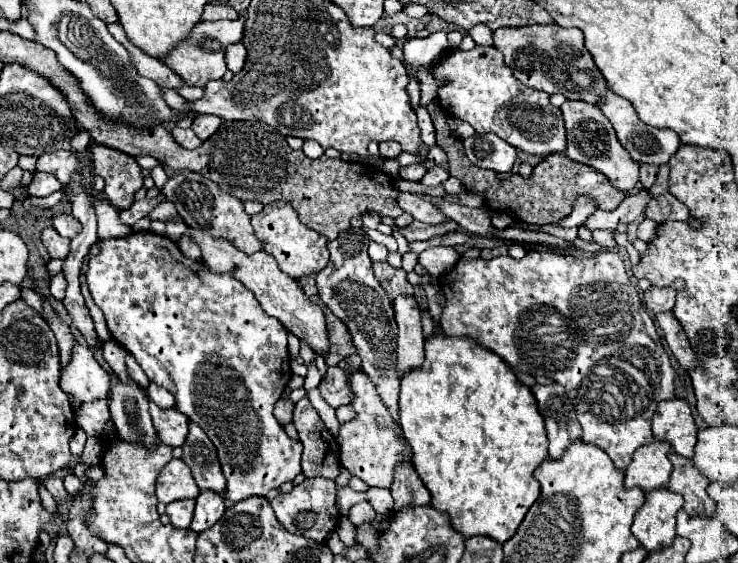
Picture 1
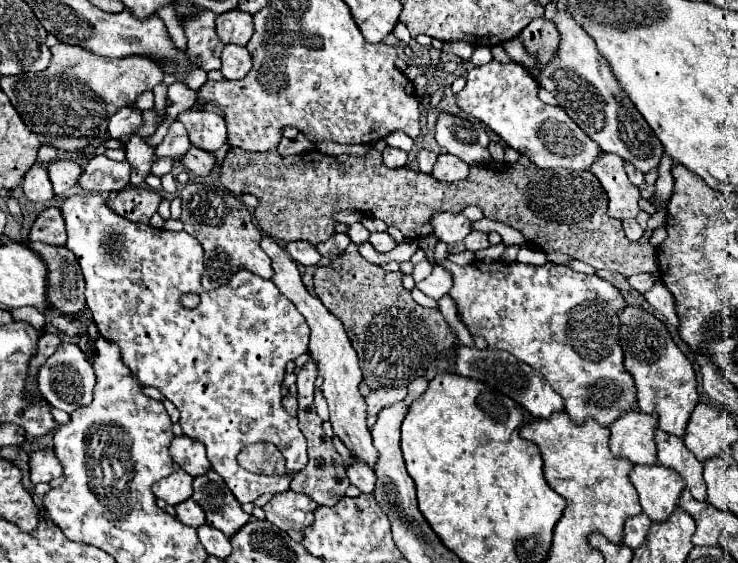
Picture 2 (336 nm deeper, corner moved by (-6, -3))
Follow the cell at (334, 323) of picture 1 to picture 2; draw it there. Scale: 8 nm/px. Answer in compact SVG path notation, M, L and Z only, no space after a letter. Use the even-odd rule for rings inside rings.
M355 244L347 246L341 260L331 262L327 266L317 266L315 270L315 292L319 300L325 304L325 308L331 310L331 314L343 322L345 332L359 356L363 380L371 390L383 386L409 386L411 380L425 374L427 366L437 358L439 352L453 346L455 342L455 336L449 324L443 320L441 312L419 306L411 298L411 292L403 288L401 276L403 272L387 272L379 264L367 262L357 252Z

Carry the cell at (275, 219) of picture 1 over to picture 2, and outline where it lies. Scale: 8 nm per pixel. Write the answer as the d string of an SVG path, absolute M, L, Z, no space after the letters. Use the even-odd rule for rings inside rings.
M301 240L299 242L289 242L287 252L297 264L303 264L303 266L315 266L321 260L317 248L313 244L307 244L307 242L301 242Z

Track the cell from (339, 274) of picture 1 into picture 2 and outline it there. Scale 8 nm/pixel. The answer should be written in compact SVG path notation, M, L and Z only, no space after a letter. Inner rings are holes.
M339 232L335 236L331 236L329 240L317 244L317 250L323 258L329 258L331 262L339 260L339 256L345 252L345 248L351 244L351 238L345 232Z

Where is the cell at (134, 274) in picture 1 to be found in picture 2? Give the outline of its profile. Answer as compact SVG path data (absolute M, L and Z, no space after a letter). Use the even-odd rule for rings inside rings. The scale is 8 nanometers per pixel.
M71 194L63 206L61 206L61 212L63 212L63 218L65 218L65 224L67 224L67 248L77 256L77 262L83 270L83 276L85 276L85 298L87 298L87 306L93 314L93 320L101 332L101 336L113 344L117 344L121 348L121 356L123 356L123 364L131 370L131 374L143 384L143 386L155 386L167 400L171 400L177 410L181 412L181 428L183 428L183 434L193 438L193 440L199 440L205 444L207 448L207 458L211 462L211 466L215 468L215 472L225 480L225 484L229 486L229 490L235 494L235 498L245 504L245 502L255 502L261 494L279 494L279 492L285 492L289 490L289 482L291 482L291 476L259 476L259 474L253 474L249 470L243 470L239 464L237 464L237 454L241 452L241 448L245 448L247 444L253 444L253 442L271 442L275 444L281 454L285 456L287 460L287 468L289 472L299 472L305 468L307 464L307 442L305 442L305 436L303 432L299 430L299 424L297 424L297 418L291 418L283 406L281 406L281 382L283 382L283 376L285 376L285 366L289 360L295 360L297 356L305 354L307 352L307 344L309 344L309 330L307 330L307 322L303 318L303 314L291 306L291 302L275 288L275 284L271 280L263 280L261 276L249 272L249 270L239 270L233 274L233 278L215 288L215 290L203 290L201 286L201 278L203 278L203 270L205 270L205 264L203 264L203 246L187 232L169 232L165 228L153 228L149 224L137 224L137 222L131 222L127 218L121 218L117 216L115 212L111 212L105 204L105 196L101 194ZM185 294L199 294L201 302L199 306L195 308L185 308L181 304L181 298Z

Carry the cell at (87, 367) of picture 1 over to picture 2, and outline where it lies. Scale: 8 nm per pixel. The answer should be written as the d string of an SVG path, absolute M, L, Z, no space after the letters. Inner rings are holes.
M63 342L57 352L39 368L39 376L37 376L37 386L39 386L39 392L43 394L43 398L71 414L75 412L77 408L83 408L85 404L91 404L91 398L93 398L93 388L95 388L95 374L93 374L93 366L91 362L87 360L87 356L83 354L83 350L73 344L73 342Z

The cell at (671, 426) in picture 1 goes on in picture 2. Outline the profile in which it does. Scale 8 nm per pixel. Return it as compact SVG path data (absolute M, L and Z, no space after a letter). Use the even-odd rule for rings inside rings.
M627 306L621 314L621 344L625 352L625 368L631 372L637 386L637 406L647 414L659 416L659 428L673 436L685 436L687 420L695 410L697 382L687 356L675 346L667 328L649 312L637 306Z

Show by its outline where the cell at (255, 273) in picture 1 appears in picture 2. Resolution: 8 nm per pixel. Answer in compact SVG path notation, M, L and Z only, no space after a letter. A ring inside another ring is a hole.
M263 238L261 240L263 250L267 252L267 256L273 262L273 282L275 286L283 292L283 296L287 296L297 310L305 316L307 324L309 324L309 356L317 362L319 374L325 378L323 380L323 396L329 404L329 412L331 412L331 424L333 424L333 432L347 444L347 448L357 454L359 458L363 458L369 466L375 466L377 462L377 450L373 446L371 440L371 430L367 426L367 406L365 406L365 398L359 394L357 386L363 380L361 378L361 368L359 368L359 358L357 352L351 346L349 336L345 334L343 324L321 304L321 300L317 296L311 296L307 292L307 288L301 282L301 274L297 270L297 264L293 262L293 258L273 240L273 238Z

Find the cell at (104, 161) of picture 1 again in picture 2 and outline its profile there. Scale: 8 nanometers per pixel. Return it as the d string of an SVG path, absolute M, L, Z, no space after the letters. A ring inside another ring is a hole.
M127 186L127 188L119 190L115 198L107 200L107 206L115 214L119 214L127 220L147 224L149 218L157 212L159 202L161 202L161 194L157 194L153 190L145 190L145 188Z

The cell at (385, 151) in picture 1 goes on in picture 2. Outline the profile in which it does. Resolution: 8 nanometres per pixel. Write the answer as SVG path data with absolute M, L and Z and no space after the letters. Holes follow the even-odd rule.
M385 148L383 150L383 164L387 168L401 168L407 166L407 152L399 150L399 148Z

